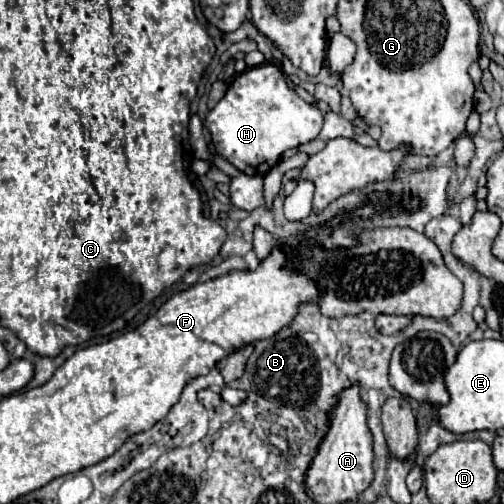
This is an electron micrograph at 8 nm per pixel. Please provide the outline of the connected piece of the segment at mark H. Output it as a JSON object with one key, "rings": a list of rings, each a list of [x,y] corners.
{"rings":[[[262,63],[240,73],[204,121],[216,151],[246,175],[266,175],[284,151],[316,139],[322,129],[320,123],[320,109],[300,99],[288,87],[284,73],[272,63]]]}

